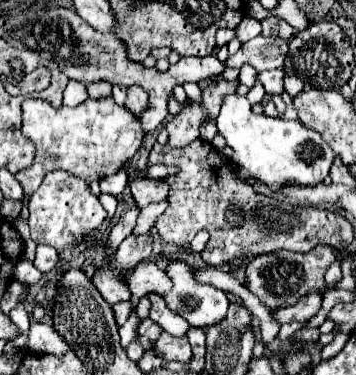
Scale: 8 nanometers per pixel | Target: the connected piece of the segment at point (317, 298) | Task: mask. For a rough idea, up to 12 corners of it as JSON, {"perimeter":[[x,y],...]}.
{"perimeter":[[322,291],[306,293],[296,305],[274,311],[280,323],[308,321],[318,313]]}

